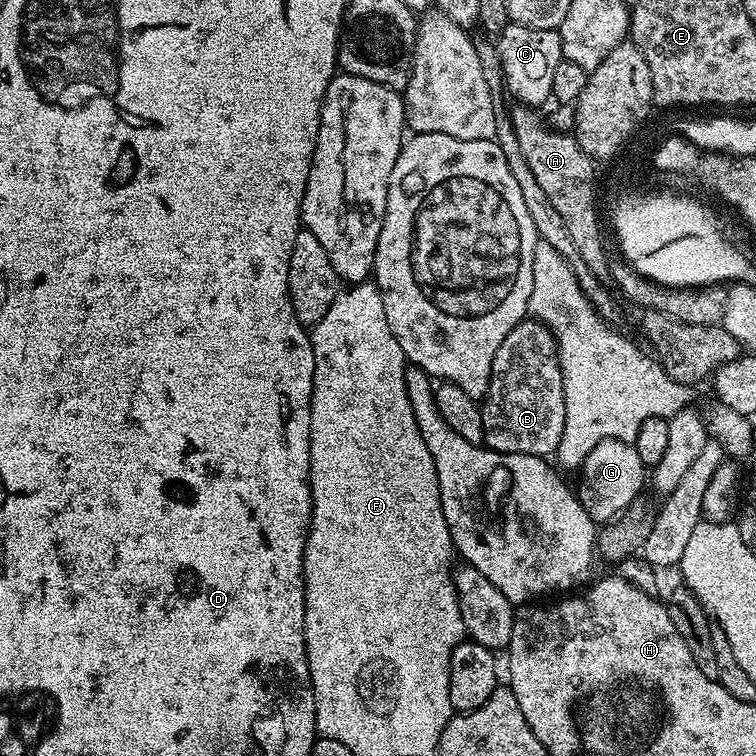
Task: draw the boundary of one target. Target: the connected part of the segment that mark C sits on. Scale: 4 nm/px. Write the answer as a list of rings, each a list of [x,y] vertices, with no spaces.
[[[509,22],[498,34],[498,47],[507,95],[524,106],[549,103],[552,100],[554,69],[562,59],[559,31],[554,28],[531,28]]]

